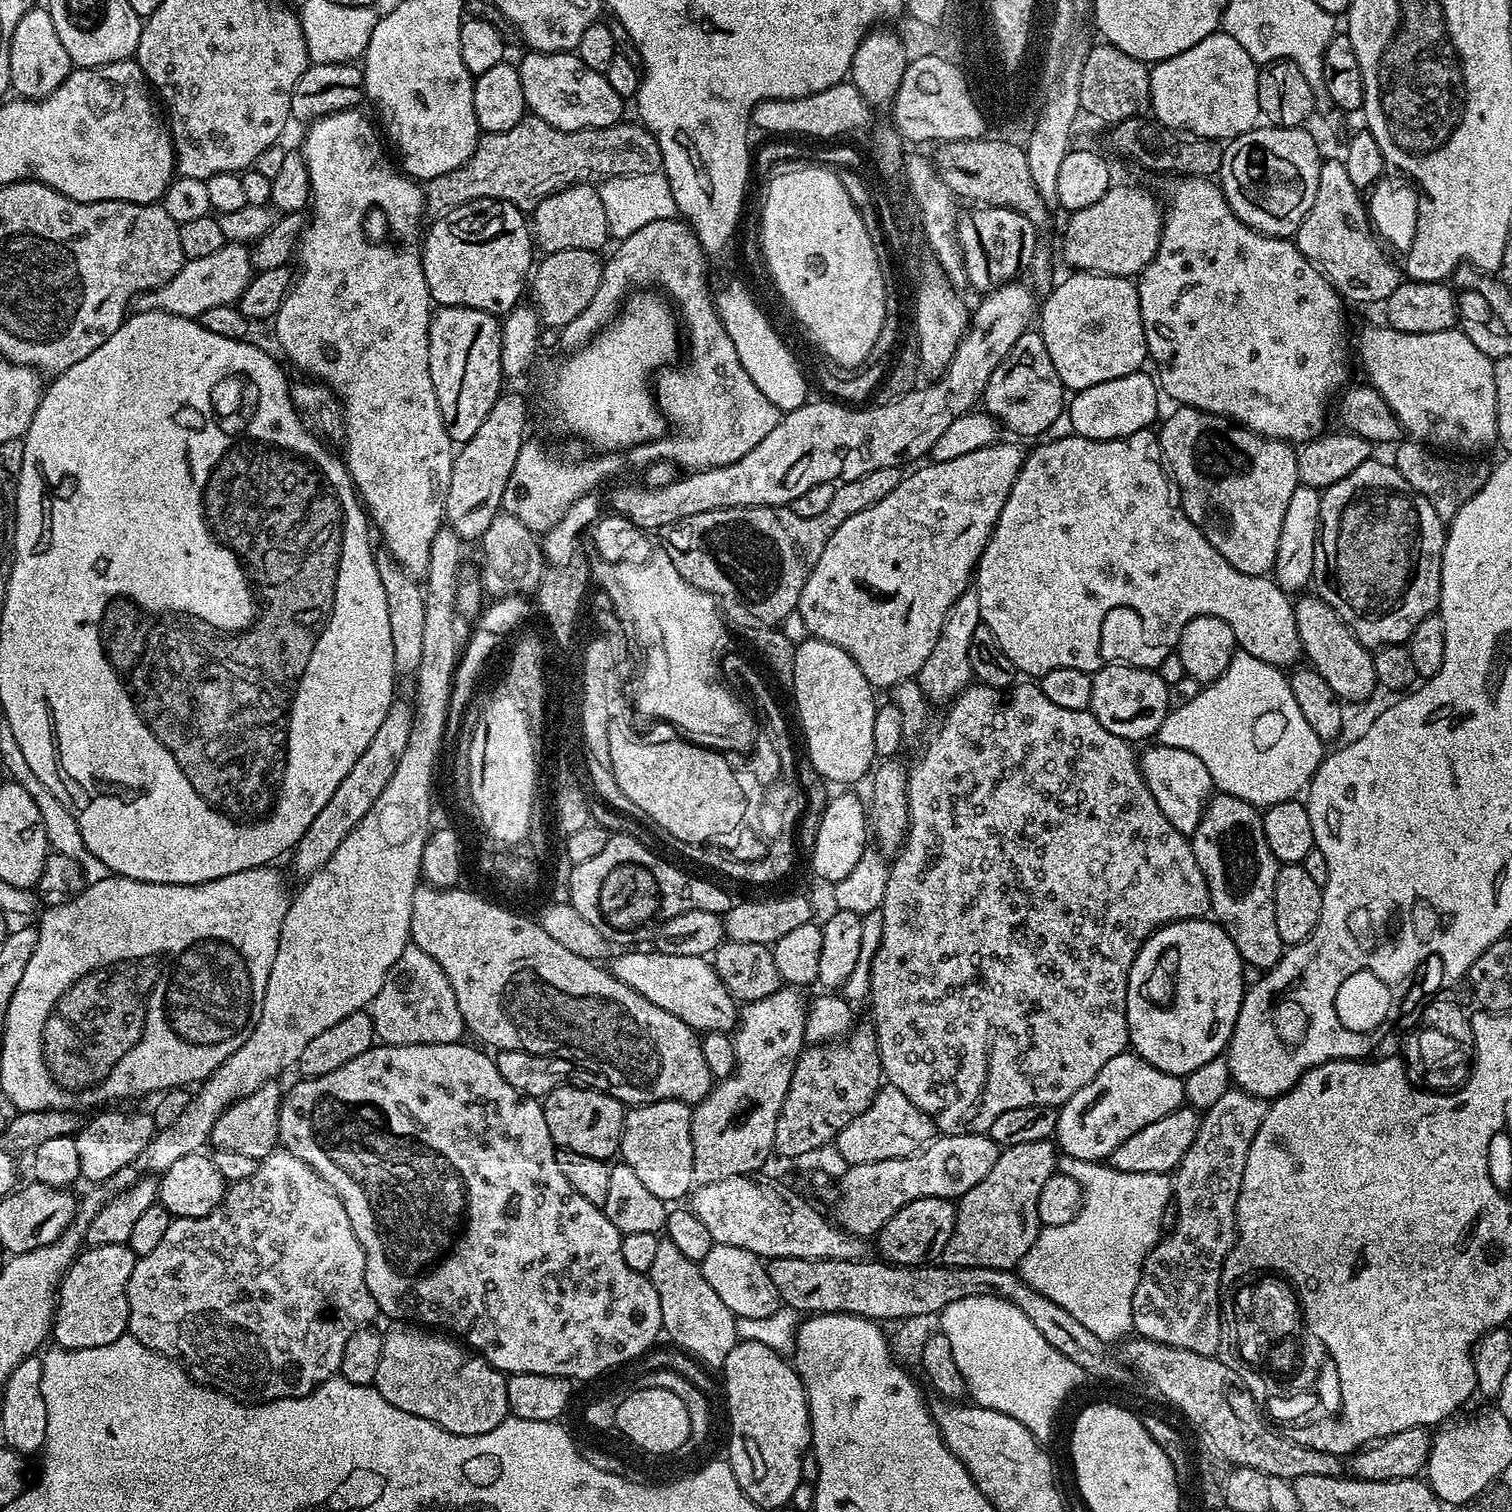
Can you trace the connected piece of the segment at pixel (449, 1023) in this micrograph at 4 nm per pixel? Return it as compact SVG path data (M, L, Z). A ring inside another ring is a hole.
M411 942L402 950L398 962L390 966L382 990L372 1000L370 1015L377 1041L385 1044L455 1044L466 1032L450 978L426 950Z

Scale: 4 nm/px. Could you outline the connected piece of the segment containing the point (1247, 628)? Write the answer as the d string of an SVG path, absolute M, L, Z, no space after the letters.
M1143 428L1121 440L1087 440L1075 434L1067 435L1061 440L1040 444L1033 452L1029 451L1025 455L1022 470L1010 490L1010 498L1006 498L1006 506L1002 506L1002 514L974 573L974 591L978 594L980 619L990 634L998 638L998 646L1002 646L1006 658L1014 662L1017 673L1024 675L1025 672L1028 675L1025 677L1039 678L1059 668L1091 673L1103 668L1100 652L1096 652L1096 640L1100 640L1100 616L1104 616L1112 604L1132 604L1132 608L1140 608L1140 612L1144 612L1144 620L1148 620L1152 628L1164 628L1164 644L1173 644L1172 640L1178 643L1182 630L1194 618L1213 616L1222 618L1222 622L1234 630L1239 651L1254 654L1254 658L1262 658L1262 662L1281 670L1291 669L1301 663L1302 649L1296 610L1289 593L1280 589L1275 579L1268 576L1251 576L1242 574L1242 570L1234 570L1234 566L1230 566L1230 562L1226 562L1226 558L1222 558L1222 554L1218 554L1210 542L1206 542L1206 534L1202 534L1202 530L1198 530L1198 526L1186 518L1184 508L1180 505L1180 493L1176 491L1171 475L1162 463L1159 435L1152 428Z

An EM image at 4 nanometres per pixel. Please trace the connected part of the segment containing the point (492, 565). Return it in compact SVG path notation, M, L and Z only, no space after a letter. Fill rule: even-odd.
M501 511L500 515L494 518L494 522L490 522L486 534L480 537L478 547L484 551L478 581L489 597L519 596L537 591L546 567L542 544L537 533L522 526L518 518Z

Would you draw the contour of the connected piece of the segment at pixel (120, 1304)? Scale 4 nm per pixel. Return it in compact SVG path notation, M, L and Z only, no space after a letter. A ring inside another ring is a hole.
M115 1244L97 1248L85 1247L73 1260L60 1282L56 1314L52 1317L50 1336L59 1347L86 1350L94 1346L106 1346L128 1332L128 1283L130 1274L134 1274L137 1259L138 1257L132 1253L132 1249L127 1244Z

